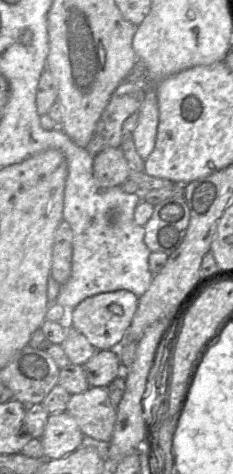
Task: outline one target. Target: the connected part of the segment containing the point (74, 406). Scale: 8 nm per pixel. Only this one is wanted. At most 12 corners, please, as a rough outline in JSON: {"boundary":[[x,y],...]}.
{"boundary":[[107,388],[72,394],[66,411],[88,441],[110,442],[116,406]]}

